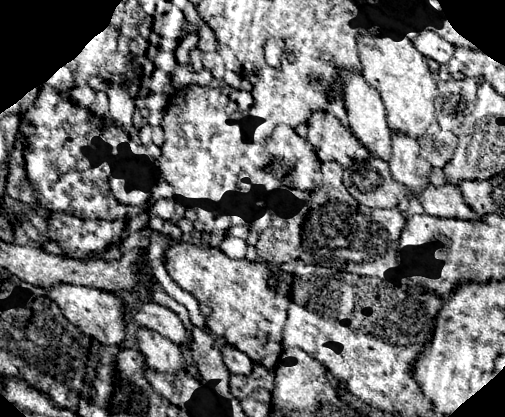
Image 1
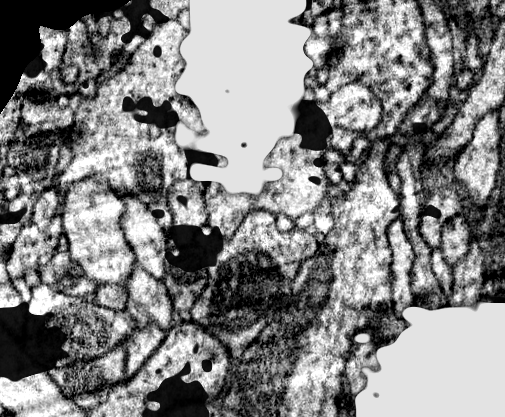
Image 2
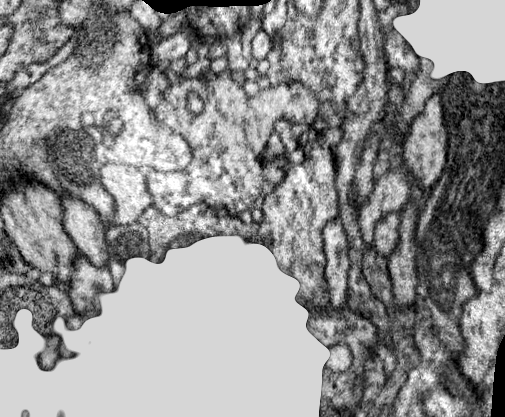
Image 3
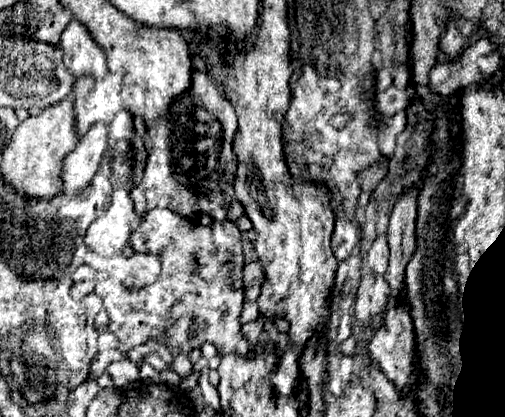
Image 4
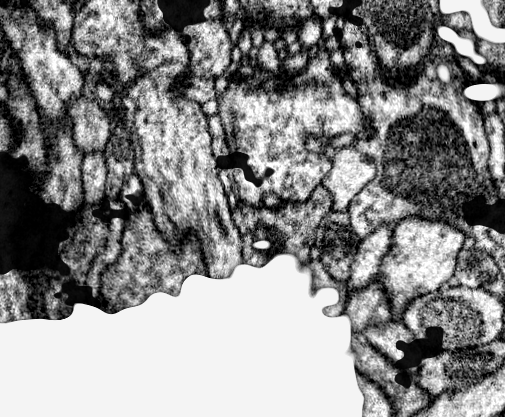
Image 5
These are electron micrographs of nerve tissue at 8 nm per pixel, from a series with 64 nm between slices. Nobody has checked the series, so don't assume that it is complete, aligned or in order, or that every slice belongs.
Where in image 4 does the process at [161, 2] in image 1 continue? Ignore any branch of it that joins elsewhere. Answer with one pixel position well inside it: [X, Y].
[108, 403]

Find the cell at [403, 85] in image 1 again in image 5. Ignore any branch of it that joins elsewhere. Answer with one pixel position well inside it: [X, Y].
[423, 257]

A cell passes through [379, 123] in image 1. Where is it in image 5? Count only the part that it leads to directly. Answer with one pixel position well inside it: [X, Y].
[364, 269]

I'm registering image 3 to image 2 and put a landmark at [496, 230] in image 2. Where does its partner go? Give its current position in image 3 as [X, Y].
[430, 229]

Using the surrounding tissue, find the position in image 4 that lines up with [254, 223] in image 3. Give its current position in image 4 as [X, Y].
[253, 223]

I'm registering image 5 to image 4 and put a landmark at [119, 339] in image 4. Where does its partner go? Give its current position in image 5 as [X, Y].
[323, 62]

